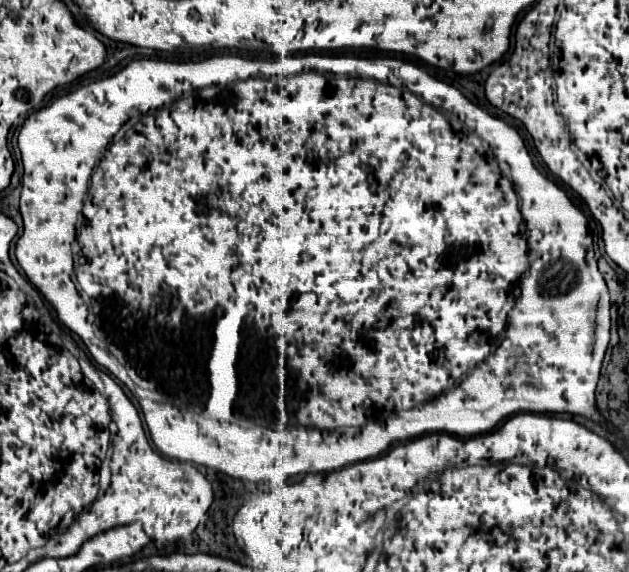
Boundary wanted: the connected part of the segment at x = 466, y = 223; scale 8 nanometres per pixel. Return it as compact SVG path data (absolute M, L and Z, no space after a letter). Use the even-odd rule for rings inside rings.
M216 54L206 58L206 60L200 60L200 62L168 62L168 60L140 58L140 60L130 62L118 74L108 76L108 78L98 80L98 82L92 82L88 86L82 86L82 88L78 88L78 90L74 90L66 96L60 96L50 106L46 106L42 110L34 112L32 116L28 116L28 120L24 122L24 126L18 134L18 148L20 148L22 164L24 164L22 194L20 194L20 214L22 214L22 220L24 220L24 232L16 242L18 264L24 270L24 274L28 276L28 280L54 306L54 310L58 312L60 322L66 324L72 332L76 332L82 338L82 342L86 344L86 348L92 348L94 360L98 364L102 364L104 368L108 368L108 372L112 372L120 382L124 382L130 388L130 392L138 398L140 408L144 412L146 426L150 430L150 438L152 438L154 446L168 458L202 464L202 466L214 468L218 472L224 472L232 478L242 478L242 480L252 480L252 482L262 482L262 480L270 480L270 478L288 480L288 478L292 478L296 474L302 474L302 472L306 472L306 474L310 474L310 472L312 474L328 472L328 470L344 468L344 466L354 464L354 462L374 458L374 456L386 452L386 448L390 444L404 442L404 440L410 440L410 438L416 438L416 436L422 436L422 434L434 434L434 432L444 432L444 430L446 430L446 434L454 434L454 436L484 434L484 432L490 432L506 416L518 414L518 412L534 412L534 414L570 412L570 414L582 414L582 416L600 420L600 414L598 414L596 404L594 404L594 390L596 390L596 384L598 384L598 378L600 378L600 366L602 366L604 350L606 350L608 340L610 340L610 332L608 332L608 326L606 326L606 330L600 332L600 336L596 336L596 318L598 318L600 302L606 304L606 308L610 310L610 296L608 296L608 286L606 286L606 282L604 282L604 278L602 278L602 274L598 272L598 266L596 266L594 242L592 234L588 230L586 216L574 206L565 190L557 182L542 174L535 167L526 146L524 146L524 140L510 124L489 114L483 108L478 108L460 90L456 90L454 86L450 86L450 84L439 80L432 74L430 75L422 67L392 56L366 58L308 54L308 56L275 58L271 62L270 60L242 58L242 56L235 54ZM120 128L124 130L124 134L118 140L112 140L112 136ZM502 166L510 168L510 176L502 170ZM80 210L82 210L82 228L80 228L80 236L78 236L80 252L78 252L76 268L72 268L70 244L74 242L76 220L78 220ZM526 268L530 268L532 282L536 282L536 286L538 286L536 290L522 290ZM74 282L80 284L84 300L78 294ZM86 306L90 308L90 318L98 320L100 332L94 328L94 324L90 320L86 320ZM126 370L130 374L138 374L140 378L148 380L150 390L156 392L154 396L150 399L144 398L146 394L140 390L140 386L136 386L130 380ZM156 380L168 382L168 388L152 386ZM368 422L374 422L374 428L366 428Z

